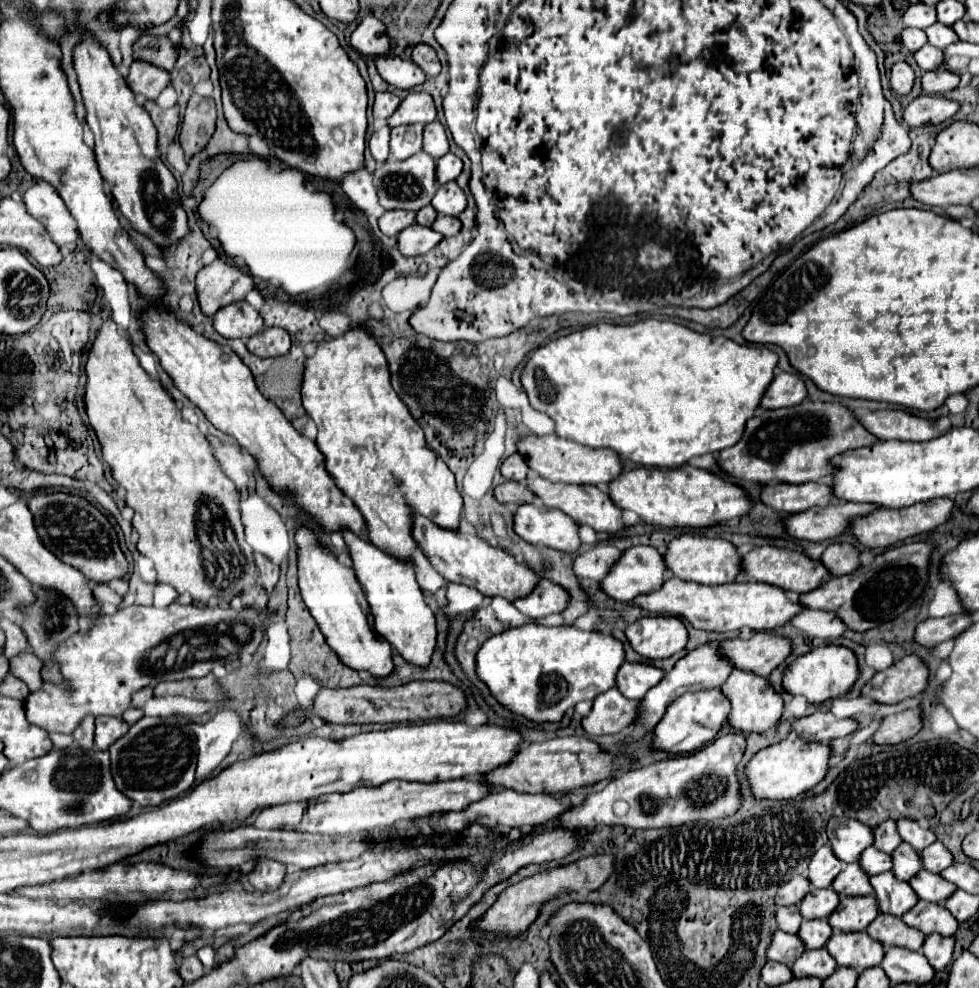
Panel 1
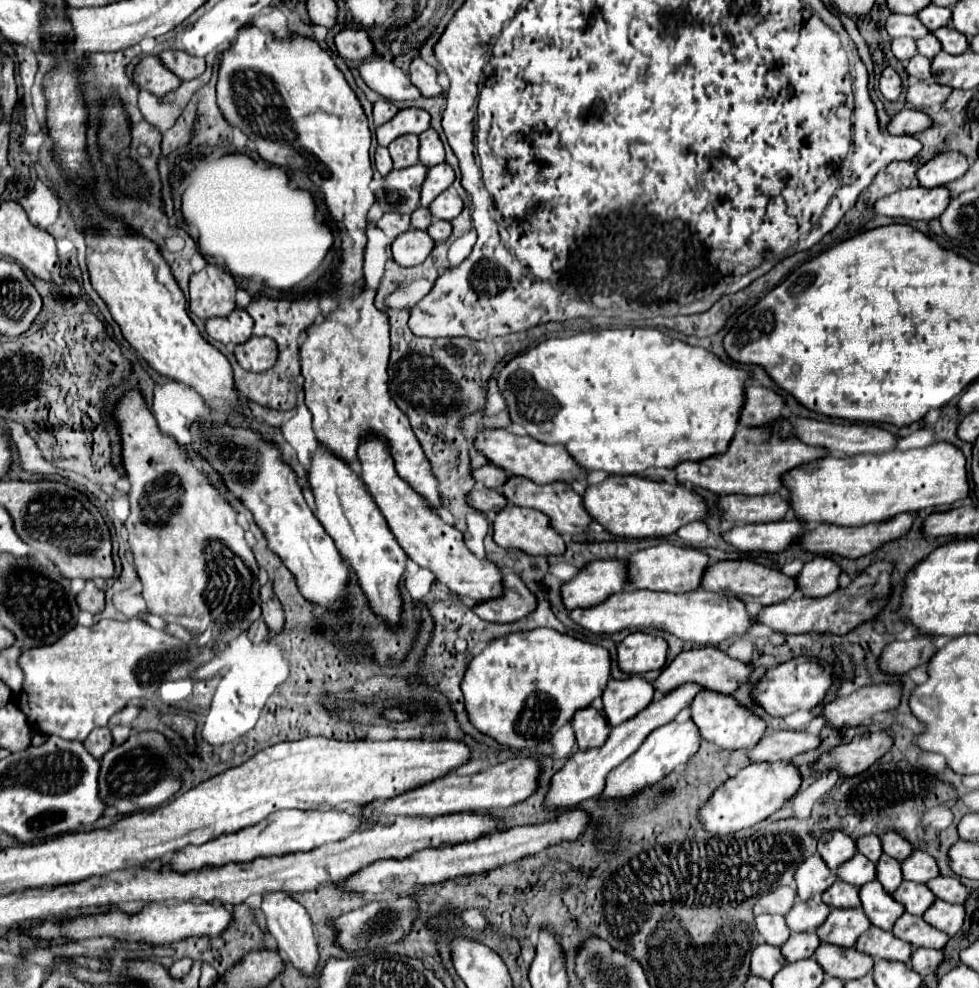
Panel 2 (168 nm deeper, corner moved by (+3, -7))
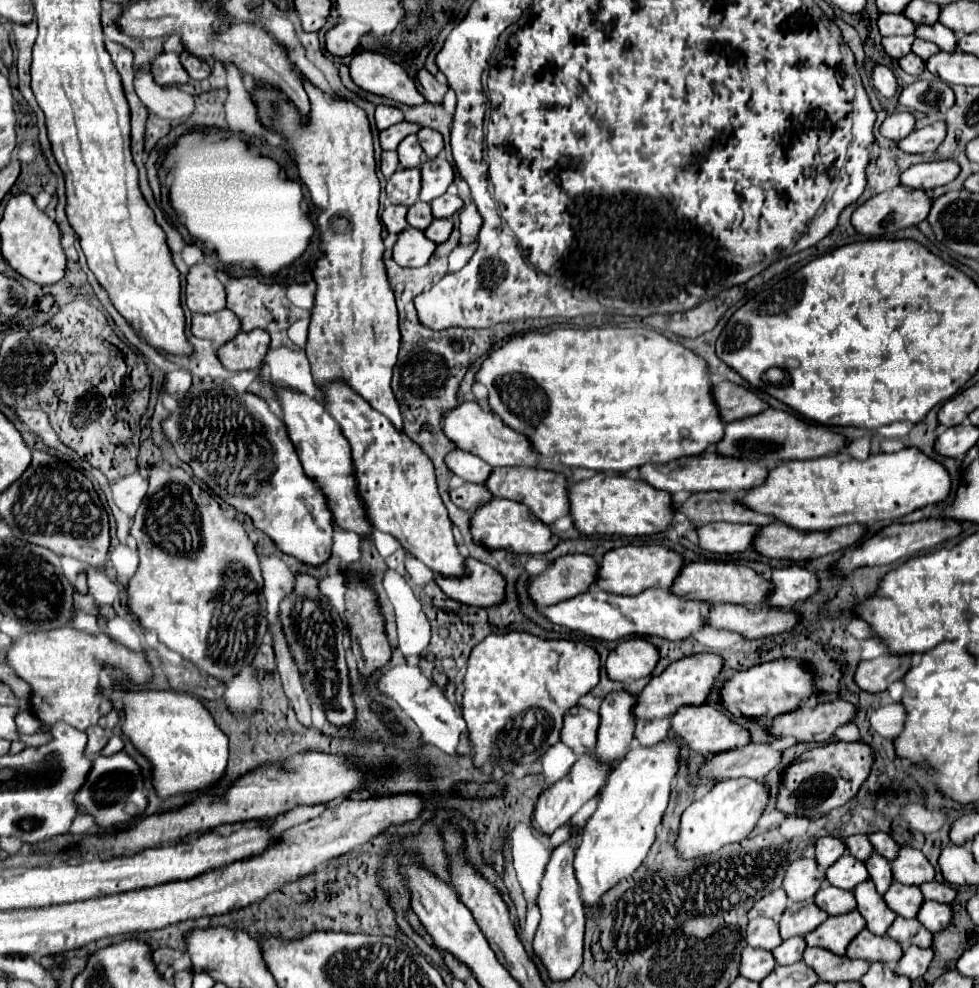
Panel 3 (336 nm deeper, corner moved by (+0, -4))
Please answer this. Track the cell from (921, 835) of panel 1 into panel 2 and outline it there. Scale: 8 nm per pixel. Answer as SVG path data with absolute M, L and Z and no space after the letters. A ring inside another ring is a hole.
M895 831L885 833L885 835L881 837L881 841L883 841L883 851L885 851L887 855L891 855L893 859L897 859L897 861L907 859L907 857L913 853L913 849L915 849L905 837L901 837L901 835L895 833Z

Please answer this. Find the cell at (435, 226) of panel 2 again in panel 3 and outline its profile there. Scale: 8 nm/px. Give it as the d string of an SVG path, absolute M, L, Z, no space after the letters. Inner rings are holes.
M434 220L426 230L424 230L424 234L426 234L426 238L428 240L432 240L434 244L442 244L442 242L446 242L448 238L450 238L450 232L452 232L452 220Z

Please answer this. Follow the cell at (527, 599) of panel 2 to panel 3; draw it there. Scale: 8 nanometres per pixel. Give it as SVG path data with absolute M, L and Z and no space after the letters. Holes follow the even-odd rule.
M466 558L464 576L442 576L436 574L434 582L442 588L442 592L462 604L486 606L498 604L504 598L504 578L492 570L488 564L478 562L474 558Z

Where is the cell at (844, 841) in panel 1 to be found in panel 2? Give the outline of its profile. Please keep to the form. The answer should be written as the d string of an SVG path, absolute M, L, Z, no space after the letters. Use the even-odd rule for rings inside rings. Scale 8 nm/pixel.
M827 831L819 839L819 853L827 867L835 871L857 853L857 843L845 831Z

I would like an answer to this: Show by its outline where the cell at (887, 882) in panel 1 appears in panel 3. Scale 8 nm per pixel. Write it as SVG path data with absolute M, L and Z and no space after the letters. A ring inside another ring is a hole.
M866 880L854 888L854 896L858 902L858 912L866 920L866 928L876 934L884 936L896 914L884 904L884 898L872 888L872 882Z

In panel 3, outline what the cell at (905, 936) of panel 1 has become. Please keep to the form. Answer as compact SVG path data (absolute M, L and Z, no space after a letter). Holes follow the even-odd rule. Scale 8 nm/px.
M862 930L850 944L846 950L846 956L850 960L866 960L866 962L884 962L888 966L896 966L900 956L902 956L902 948L900 944L896 944L892 938L882 938L882 936L872 936L868 930Z

